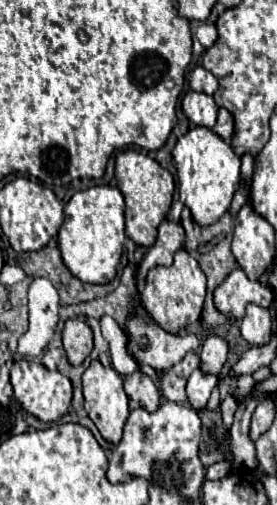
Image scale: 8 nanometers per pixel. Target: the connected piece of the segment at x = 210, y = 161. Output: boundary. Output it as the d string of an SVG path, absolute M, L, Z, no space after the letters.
M194 127L178 139L172 161L178 171L180 201L192 211L192 219L198 225L216 223L230 209L232 197L240 185L240 157L208 127Z

